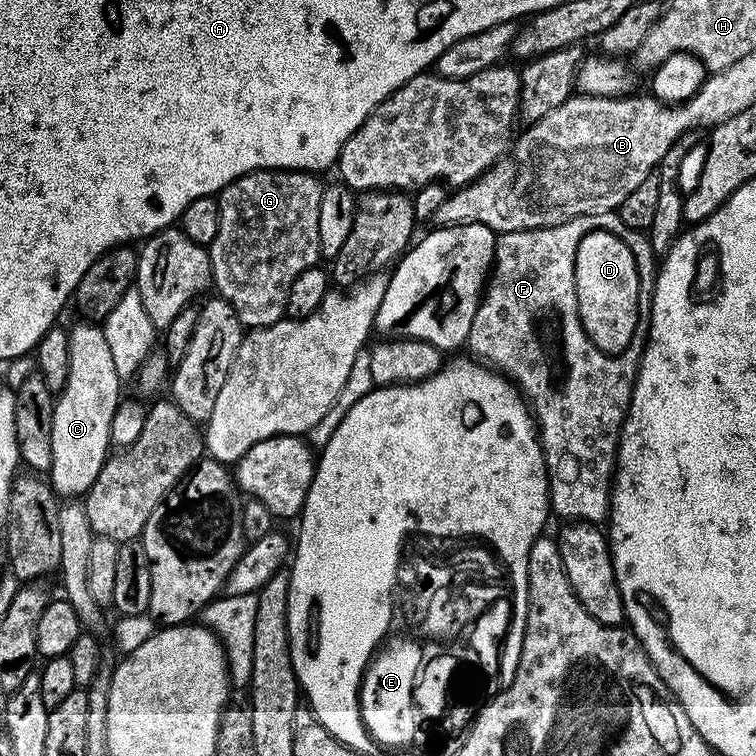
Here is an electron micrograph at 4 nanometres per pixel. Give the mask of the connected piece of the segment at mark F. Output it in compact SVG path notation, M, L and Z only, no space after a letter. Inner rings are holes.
M613 210L611 212L603 212L602 214L579 216L573 220L567 220L558 226L550 226L549 228L500 232L496 237L496 259L490 269L490 279L486 284L486 295L481 299L478 310L474 314L474 322L470 326L470 334L468 335L468 343L466 345L467 351L472 351L473 353L469 353L479 363L495 370L499 375L507 376L522 393L534 417L534 423L540 437L540 445L544 448L544 465L548 468L548 503L555 515L557 512L558 515L564 516L560 518L568 522L600 522L608 515L610 485L614 479L616 470L616 446L620 443L620 428L624 425L624 417L628 414L628 403L632 401L632 386L636 382L636 370L640 363L641 354L641 349L639 347L636 348L636 346L629 347L621 355L608 355L604 353L584 332L583 323L580 320L578 298L575 292L575 252L578 250L582 238L586 237L586 234L600 229L617 235L622 242L626 242L626 245L630 248L630 253L636 259L637 274L640 275L641 285L651 285L658 271L658 253L652 249L649 237L645 233L635 232L630 226L626 226L626 222L622 222L619 211Z

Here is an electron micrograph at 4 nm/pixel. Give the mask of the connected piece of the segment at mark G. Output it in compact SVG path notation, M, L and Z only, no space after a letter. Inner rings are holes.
M261 170L258 172L248 172L244 176L240 176L234 182L230 182L218 194L220 201L220 221L218 222L218 234L214 234L214 242L207 245L208 260L212 263L210 273L211 283L216 283L219 299L230 302L230 306L234 306L236 317L240 319L245 329L255 330L258 328L269 328L271 324L285 319L287 310L287 296L291 288L291 284L304 270L310 270L317 267L321 263L322 257L319 248L319 230L318 220L319 211L322 205L325 185L320 184L321 177L319 175L305 172L303 170Z

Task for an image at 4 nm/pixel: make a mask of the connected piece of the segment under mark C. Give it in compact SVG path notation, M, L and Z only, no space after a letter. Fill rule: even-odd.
M99 323L76 324L67 329L69 342L69 372L63 390L55 397L52 406L52 429L50 430L50 450L52 451L52 471L50 483L52 491L60 498L80 498L92 489L102 466L108 461L113 447L110 438L110 422L114 422L114 410L118 410L122 399L120 384L122 378L114 370L114 357L110 355L110 345L106 343L104 329Z

